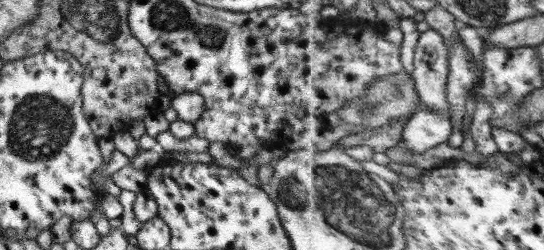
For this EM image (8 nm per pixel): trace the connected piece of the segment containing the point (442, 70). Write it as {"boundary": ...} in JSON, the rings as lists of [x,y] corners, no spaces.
{"boundary":[[[429,29],[421,33],[414,50],[415,87],[434,112],[441,112],[448,104],[451,107],[446,93],[450,66],[444,39],[438,31]]]}

